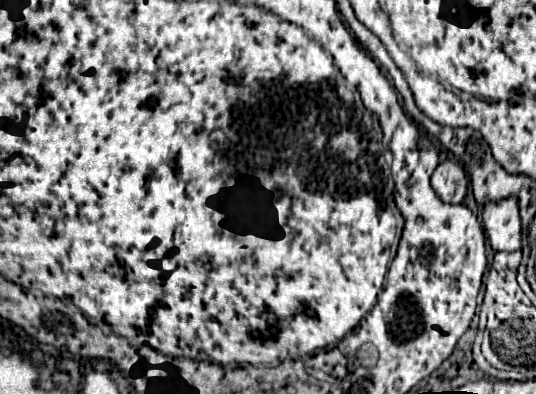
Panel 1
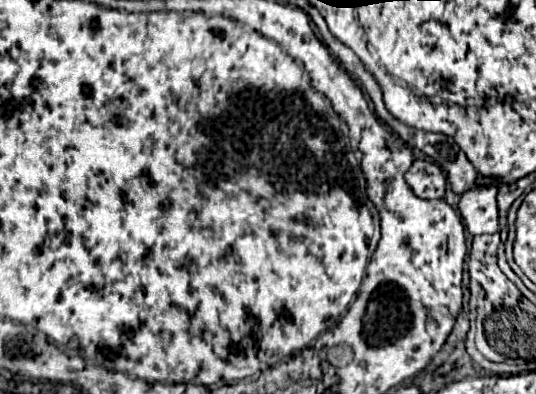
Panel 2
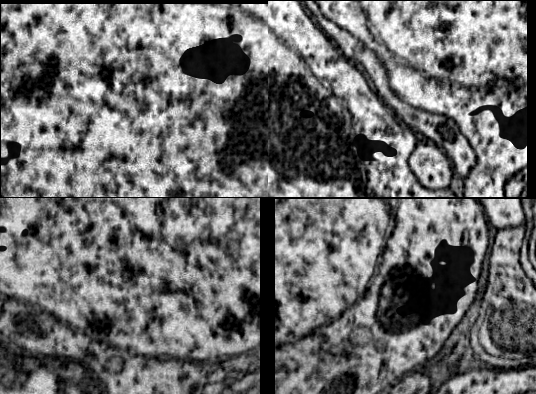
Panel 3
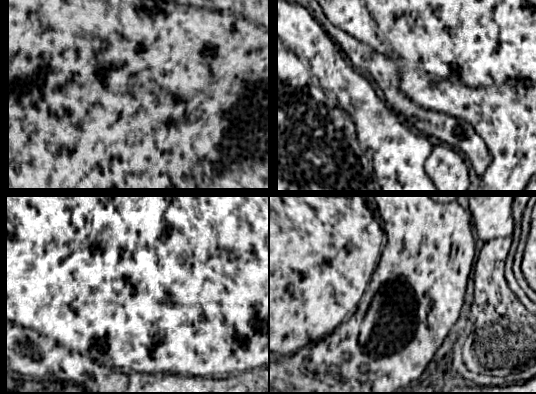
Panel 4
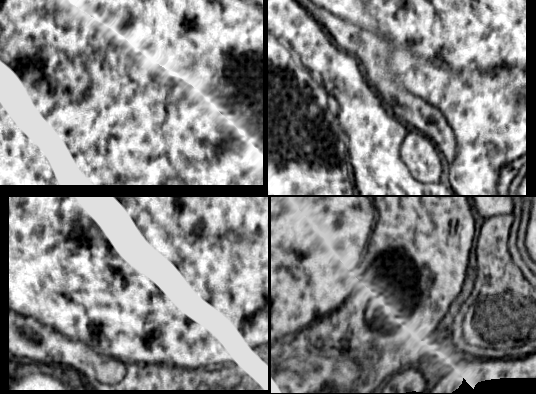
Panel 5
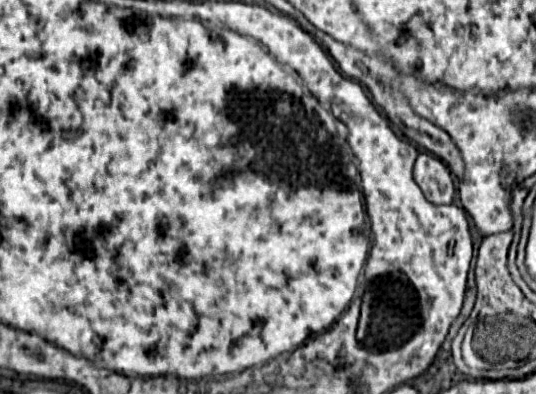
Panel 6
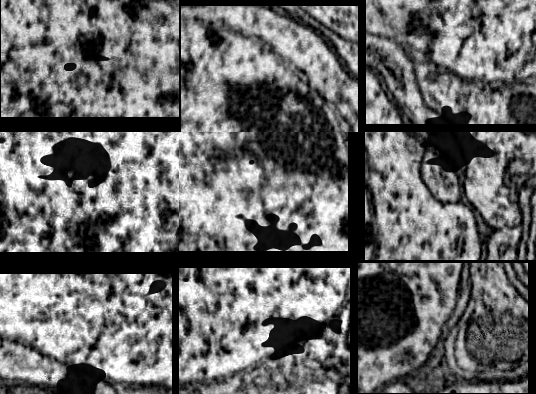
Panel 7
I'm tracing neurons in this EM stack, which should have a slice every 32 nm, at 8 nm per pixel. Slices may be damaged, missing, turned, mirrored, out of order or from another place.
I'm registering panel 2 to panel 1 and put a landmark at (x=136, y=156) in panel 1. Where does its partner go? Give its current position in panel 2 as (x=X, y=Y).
(x=110, y=170)

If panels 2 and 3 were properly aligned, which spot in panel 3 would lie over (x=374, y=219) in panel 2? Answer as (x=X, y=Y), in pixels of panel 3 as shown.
(x=390, y=209)

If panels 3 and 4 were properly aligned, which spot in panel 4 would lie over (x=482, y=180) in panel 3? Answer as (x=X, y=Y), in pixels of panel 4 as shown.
(x=498, y=184)

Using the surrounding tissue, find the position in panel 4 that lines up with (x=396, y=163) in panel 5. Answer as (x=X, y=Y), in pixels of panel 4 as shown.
(x=424, y=178)

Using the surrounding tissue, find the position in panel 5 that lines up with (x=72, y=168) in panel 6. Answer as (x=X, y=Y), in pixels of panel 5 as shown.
(x=76, y=130)

